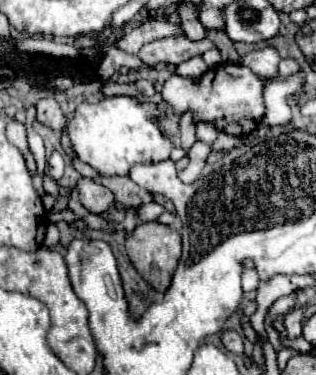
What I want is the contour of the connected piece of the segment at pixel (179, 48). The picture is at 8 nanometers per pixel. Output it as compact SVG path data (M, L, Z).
M178 34L178 36L170 36L170 38L160 38L160 40L154 40L146 46L142 46L138 56L150 66L156 66L160 62L182 64L182 62L186 62L194 56L200 56L212 48L216 48L216 46L208 38L190 40L188 36Z

